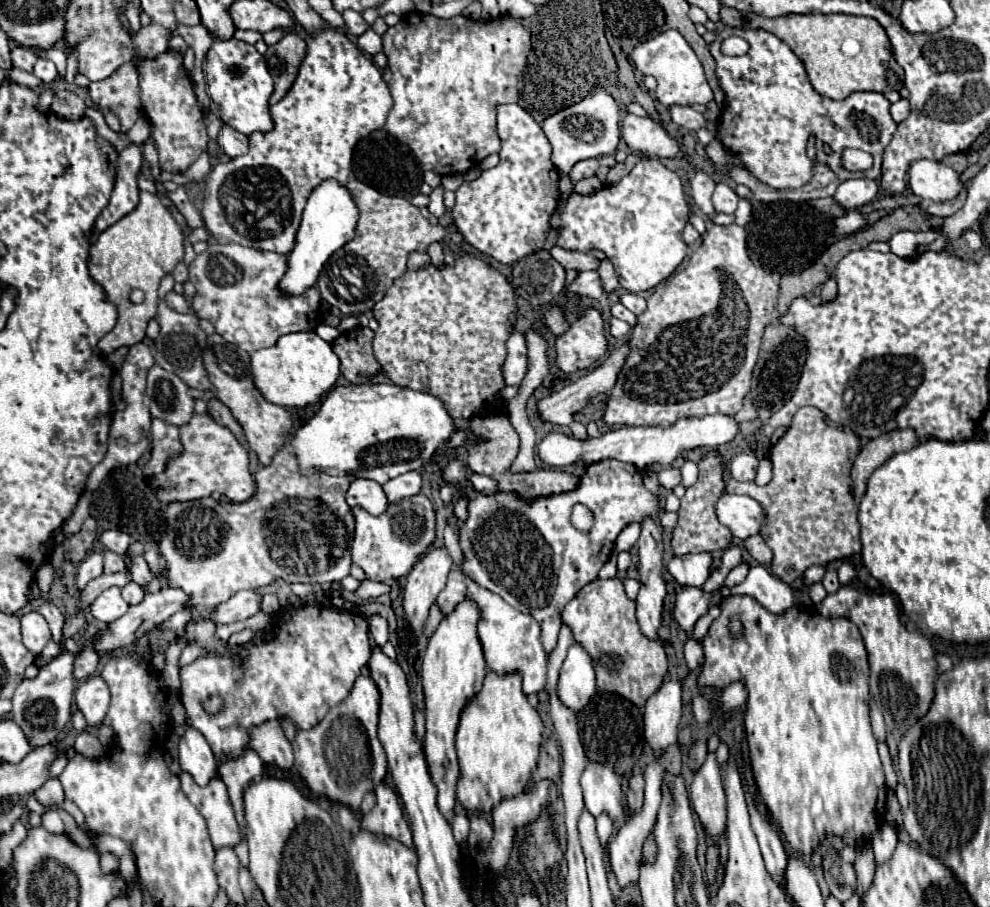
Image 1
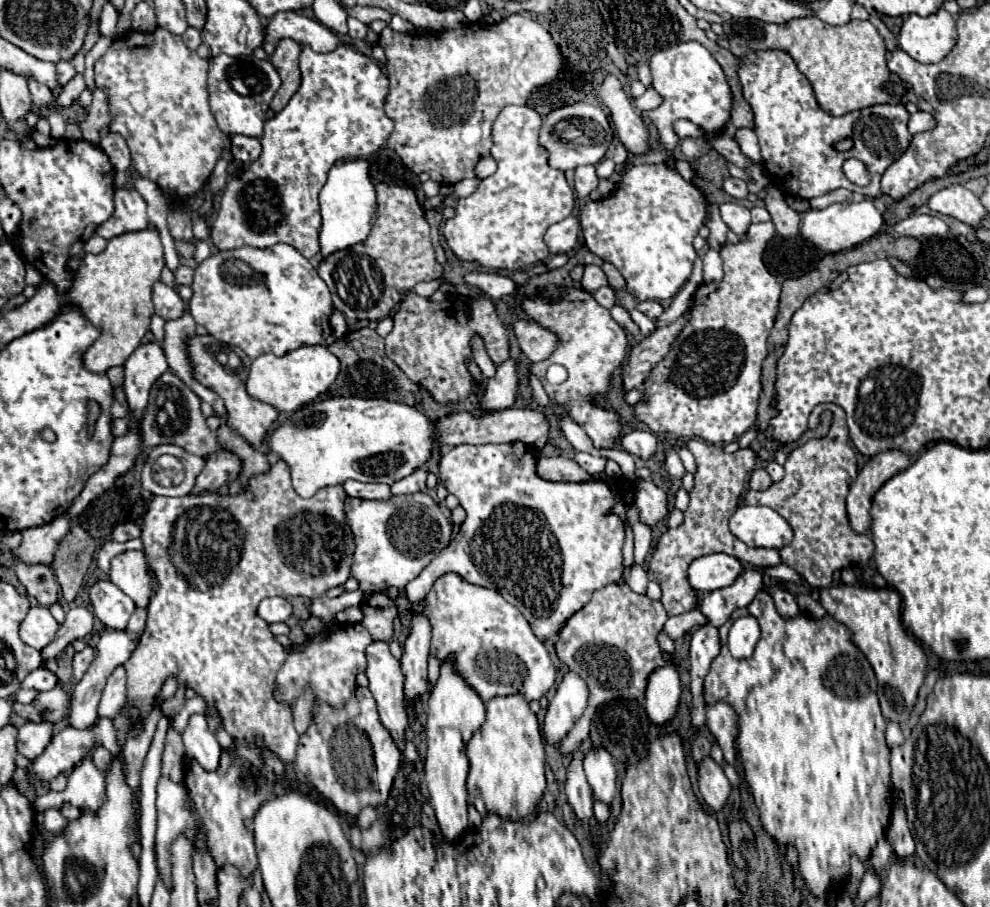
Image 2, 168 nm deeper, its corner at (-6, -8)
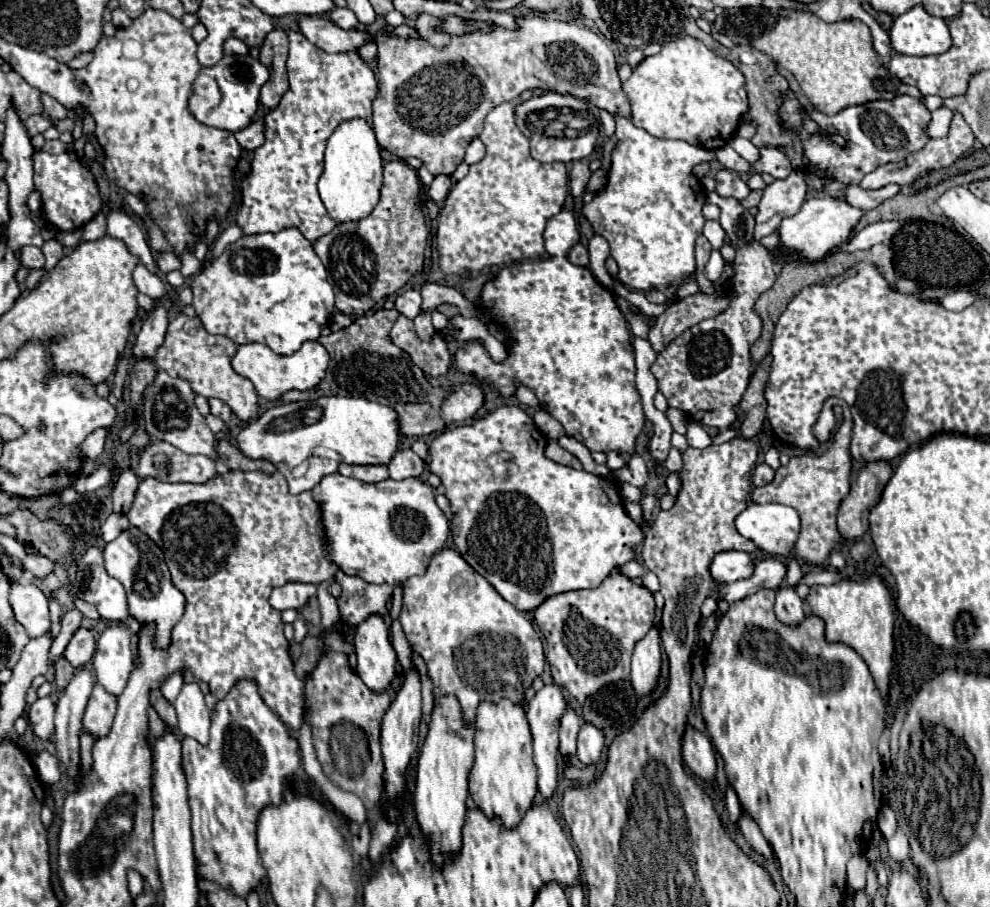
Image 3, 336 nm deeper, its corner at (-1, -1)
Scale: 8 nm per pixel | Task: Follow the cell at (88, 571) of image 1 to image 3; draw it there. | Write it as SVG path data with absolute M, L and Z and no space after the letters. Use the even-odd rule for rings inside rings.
M113 512L113 514L105 520L105 524L101 526L101 532L103 532L105 542L111 542L111 540L115 540L115 538L117 538L123 530L127 530L127 528L129 528L127 516Z

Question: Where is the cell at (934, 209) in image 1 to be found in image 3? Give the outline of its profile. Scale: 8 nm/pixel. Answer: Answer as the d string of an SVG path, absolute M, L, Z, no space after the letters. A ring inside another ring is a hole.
M889 220L889 222L875 222L865 226L861 232L857 232L845 246L845 252L855 252L855 250L869 250L875 244L889 244L891 238L897 234L901 228L901 222Z

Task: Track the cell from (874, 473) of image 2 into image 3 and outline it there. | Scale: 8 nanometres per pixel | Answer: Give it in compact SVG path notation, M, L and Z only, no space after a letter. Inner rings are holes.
M869 462L861 468L861 474L837 512L837 530L845 540L861 538L869 530L869 510L879 502L891 472L887 462Z

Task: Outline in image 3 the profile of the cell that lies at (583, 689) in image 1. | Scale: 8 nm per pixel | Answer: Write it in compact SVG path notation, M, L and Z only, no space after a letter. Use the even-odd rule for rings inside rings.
M545 684L533 700L527 704L527 720L533 734L533 760L539 774L539 794L543 800L549 800L557 788L557 758L559 758L559 718L565 710L563 690L557 684Z

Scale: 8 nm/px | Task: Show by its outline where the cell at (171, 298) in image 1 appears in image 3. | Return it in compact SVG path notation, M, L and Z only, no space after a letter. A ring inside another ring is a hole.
M141 264L135 266L133 284L137 286L139 292L147 294L147 296L153 298L153 300L163 298L163 296L167 296L167 292L169 292L167 282L165 282L159 274L151 274L151 272L149 272L145 266L141 266Z

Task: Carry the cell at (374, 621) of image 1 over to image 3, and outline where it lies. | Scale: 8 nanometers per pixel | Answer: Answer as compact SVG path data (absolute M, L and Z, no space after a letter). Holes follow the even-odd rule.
M343 570L335 572L335 582L341 584L341 596L337 598L341 618L357 626L371 614L385 616L387 600L393 592L389 584L369 584L357 576L347 576Z

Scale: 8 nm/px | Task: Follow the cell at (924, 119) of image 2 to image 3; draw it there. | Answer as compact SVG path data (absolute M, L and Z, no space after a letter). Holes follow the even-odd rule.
M939 108L933 112L933 118L931 118L931 124L927 128L927 134L931 138L943 138L947 136L949 132L949 124L951 124L951 118L953 118L953 112L949 108Z

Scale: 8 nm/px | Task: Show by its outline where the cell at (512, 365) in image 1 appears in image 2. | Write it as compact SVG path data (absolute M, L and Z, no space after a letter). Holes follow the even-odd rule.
M510 357L508 361L504 361L498 367L496 375L488 381L488 387L484 389L480 405L484 409L492 409L492 411L512 407L518 399L518 391L520 391L518 361Z

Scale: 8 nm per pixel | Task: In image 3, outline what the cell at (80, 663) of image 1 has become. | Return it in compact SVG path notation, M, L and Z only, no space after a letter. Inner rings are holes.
M79 628L71 636L71 640L63 652L63 658L69 660L73 668L81 668L83 664L87 664L93 658L93 652L95 652L95 638L93 638L91 630Z

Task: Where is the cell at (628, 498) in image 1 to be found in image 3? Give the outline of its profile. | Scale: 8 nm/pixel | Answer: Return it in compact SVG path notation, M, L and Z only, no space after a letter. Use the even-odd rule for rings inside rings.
M499 406L495 410L491 410L489 414L485 414L483 418L465 422L465 424L453 424L447 426L441 434L437 434L433 438L433 442L429 444L429 470L433 474L437 474L445 486L445 496L451 502L451 536L455 542L455 548L461 552L461 556L483 576L489 580L489 584L507 600L511 602L517 610L521 612L533 612L539 604L543 604L545 598L559 594L559 592L569 592L569 590L581 590L581 588L597 588L613 568L621 568L625 562L633 560L637 554L639 544L643 542L643 530L629 518L625 506L623 506L623 498L621 492L617 488L617 484L613 482L605 482L601 478L597 478L597 474L591 472L579 472L573 470L569 466L563 464L555 464L553 460L549 460L545 456L545 446L547 446L547 436L535 426L533 418L521 410L519 406Z

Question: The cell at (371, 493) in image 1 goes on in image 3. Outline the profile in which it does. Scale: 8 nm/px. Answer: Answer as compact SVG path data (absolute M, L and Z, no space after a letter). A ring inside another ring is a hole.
M341 464L339 472L343 476L353 476L353 478L359 478L363 482L381 482L381 480L385 480L389 476L385 464L377 464L377 466L373 466L373 464L365 464L365 466Z

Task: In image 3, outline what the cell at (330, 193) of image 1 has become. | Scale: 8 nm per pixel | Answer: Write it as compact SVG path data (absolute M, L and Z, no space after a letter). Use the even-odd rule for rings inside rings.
M343 120L339 128L331 134L325 150L325 172L319 180L319 194L335 222L361 220L371 214L379 202L379 190L383 182L383 168L379 156L379 142L375 130L367 120Z

